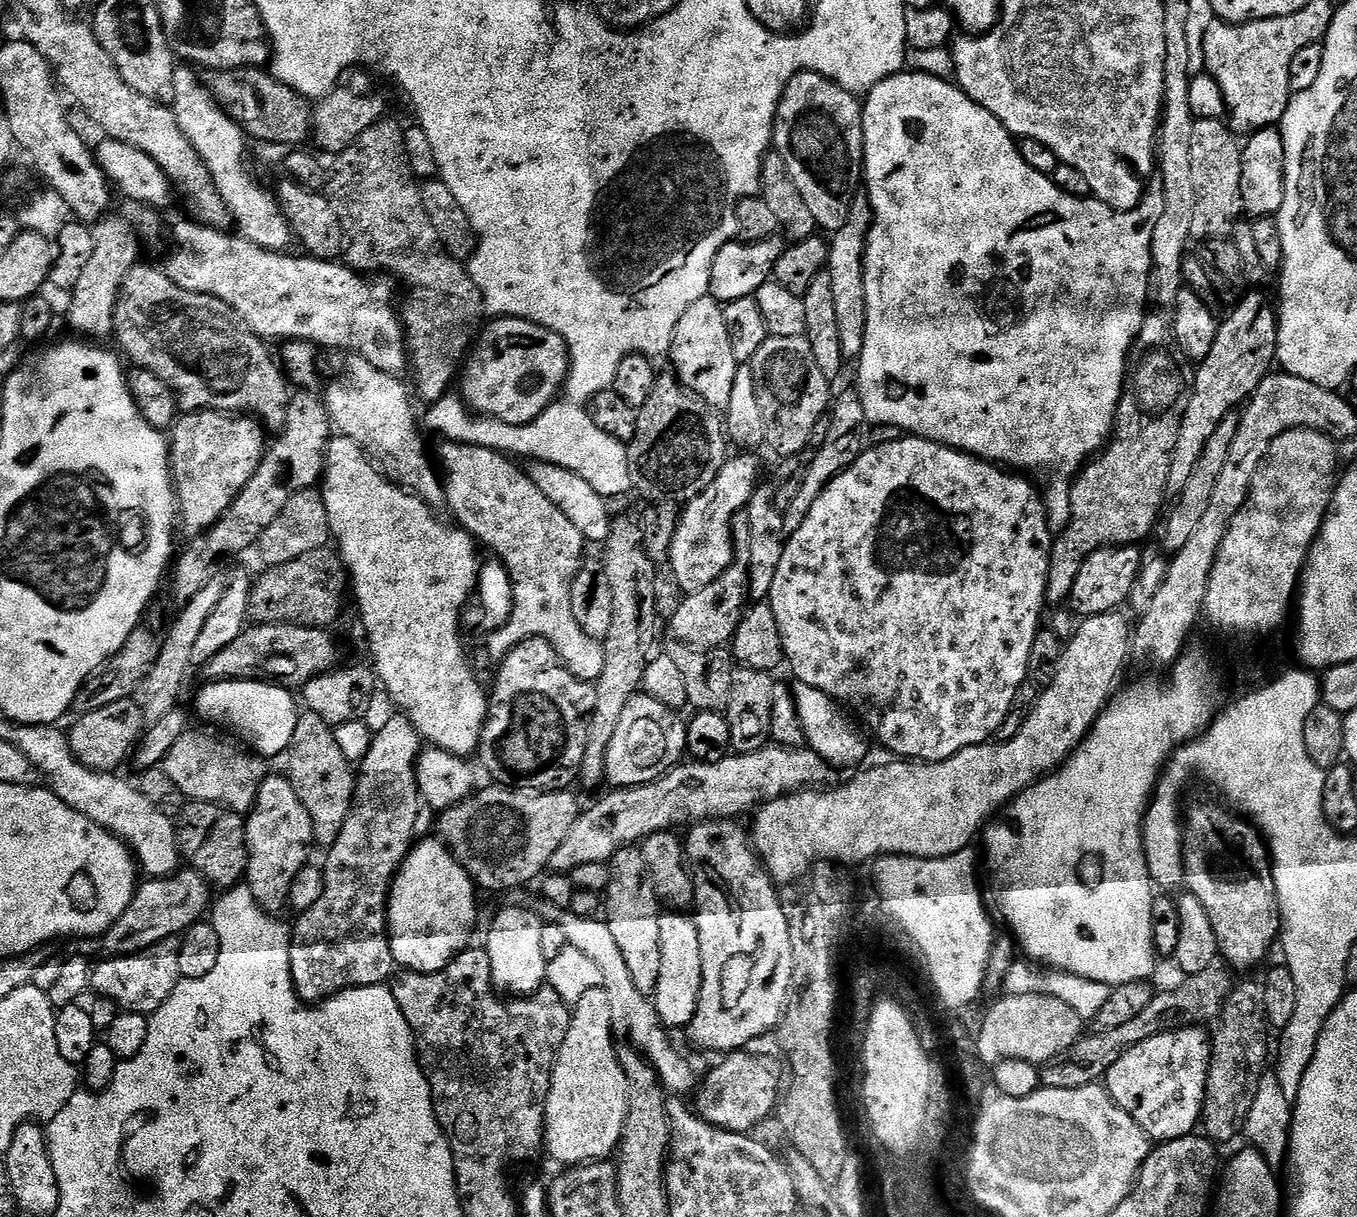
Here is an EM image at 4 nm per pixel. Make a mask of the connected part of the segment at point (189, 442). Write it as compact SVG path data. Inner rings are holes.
M185 412L170 429L170 471L174 485L174 495L178 505L179 523L184 523L185 537L204 535L222 518L222 514L240 493L242 486L254 478L260 459L266 451L265 429L259 420L248 414L225 414L224 412Z

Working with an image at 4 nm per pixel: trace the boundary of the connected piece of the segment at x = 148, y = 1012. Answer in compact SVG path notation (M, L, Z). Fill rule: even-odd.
M173 938L164 940L162 943L154 945L153 948L147 948L133 956L114 956L101 959L101 964L97 963L92 969L91 991L97 992L100 996L105 996L108 1000L113 1000L118 1006L117 1009L125 1012L137 1012L149 1017L164 1005L166 998L170 998L170 994L174 994L174 986L180 984L182 977L178 970L179 949L179 939Z

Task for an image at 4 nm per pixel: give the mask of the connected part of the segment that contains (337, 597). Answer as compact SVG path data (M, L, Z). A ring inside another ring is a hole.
M331 547L310 550L310 554L302 554L302 558L294 558L294 562L286 562L263 569L265 572L255 577L248 603L248 615L258 624L297 624L307 628L333 627L332 623L340 616L340 607L346 596L346 569L344 561Z

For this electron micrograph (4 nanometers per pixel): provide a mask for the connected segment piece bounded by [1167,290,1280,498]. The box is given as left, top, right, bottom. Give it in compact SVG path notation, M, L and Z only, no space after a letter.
M1248 290L1236 301L1232 312L1228 317L1219 321L1214 346L1210 346L1210 354L1206 354L1204 360L1199 361L1192 378L1192 393L1190 394L1190 406L1186 406L1186 414L1182 418L1182 426L1178 426L1178 442L1174 442L1174 454L1170 458L1170 474L1168 475L1169 497L1179 496L1182 486L1190 479L1190 473L1198 458L1202 458L1202 450L1206 450L1206 442L1210 442L1214 430L1233 410L1239 409L1247 401L1249 396L1258 390L1258 386L1273 371L1276 359L1276 343L1278 342L1278 312L1274 307L1274 300L1267 296L1264 290Z

